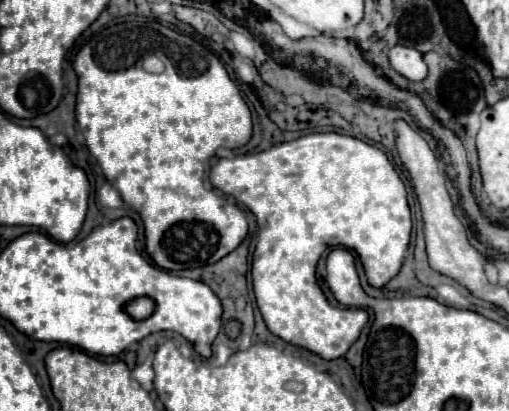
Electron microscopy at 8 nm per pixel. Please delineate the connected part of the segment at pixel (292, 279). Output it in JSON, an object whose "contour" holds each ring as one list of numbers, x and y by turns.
{"contour":[[326,132,326,133,311,133,300,136,292,142,282,142,282,144,276,144,272,146,270,150,264,150,264,152,236,154,234,158,220,158,216,166,212,166,210,170,210,182,220,188,224,194,228,196,234,196,236,200,240,200,242,204,246,204,256,220,258,220,258,226,260,226,260,232,258,232,258,244,256,244,256,250,254,250,254,258,252,258,252,282,254,282,254,294,256,294,256,302,258,302,258,308,264,316,264,322,268,326,268,330,276,336,280,336,282,340,294,344,294,346,302,346,322,358,340,358,344,356,350,346,358,340,362,328,366,326,368,322,368,312,362,310,362,308,334,308,330,306,330,302,326,300,324,292,320,290,318,282,316,282,316,264,320,260,320,256,324,254,324,250,328,248,350,248,350,250,356,250,356,254,360,256,362,264,364,264,364,270,366,270,366,276,368,276,368,282,370,286,384,286,388,284,402,268,402,262,404,262,404,254,408,250,408,244,410,244,410,234,412,234,412,216,410,216,410,206,408,206,408,200,406,200,406,188,400,180,400,176,396,174,396,170,392,168,392,164,388,162,388,156,368,144,368,142,362,142,358,138,352,138,352,136,344,136,344,134,338,132]]}

